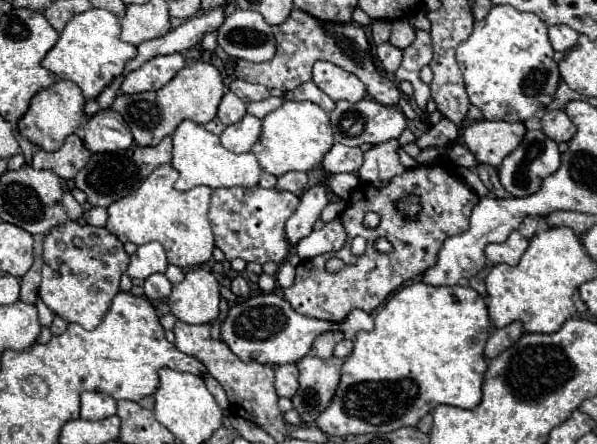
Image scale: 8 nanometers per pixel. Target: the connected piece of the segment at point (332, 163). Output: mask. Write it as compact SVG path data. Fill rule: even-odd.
M334 143L334 147L328 151L328 155L322 161L322 169L328 175L352 173L358 171L360 165L362 165L362 151L358 147L346 147L340 143Z

